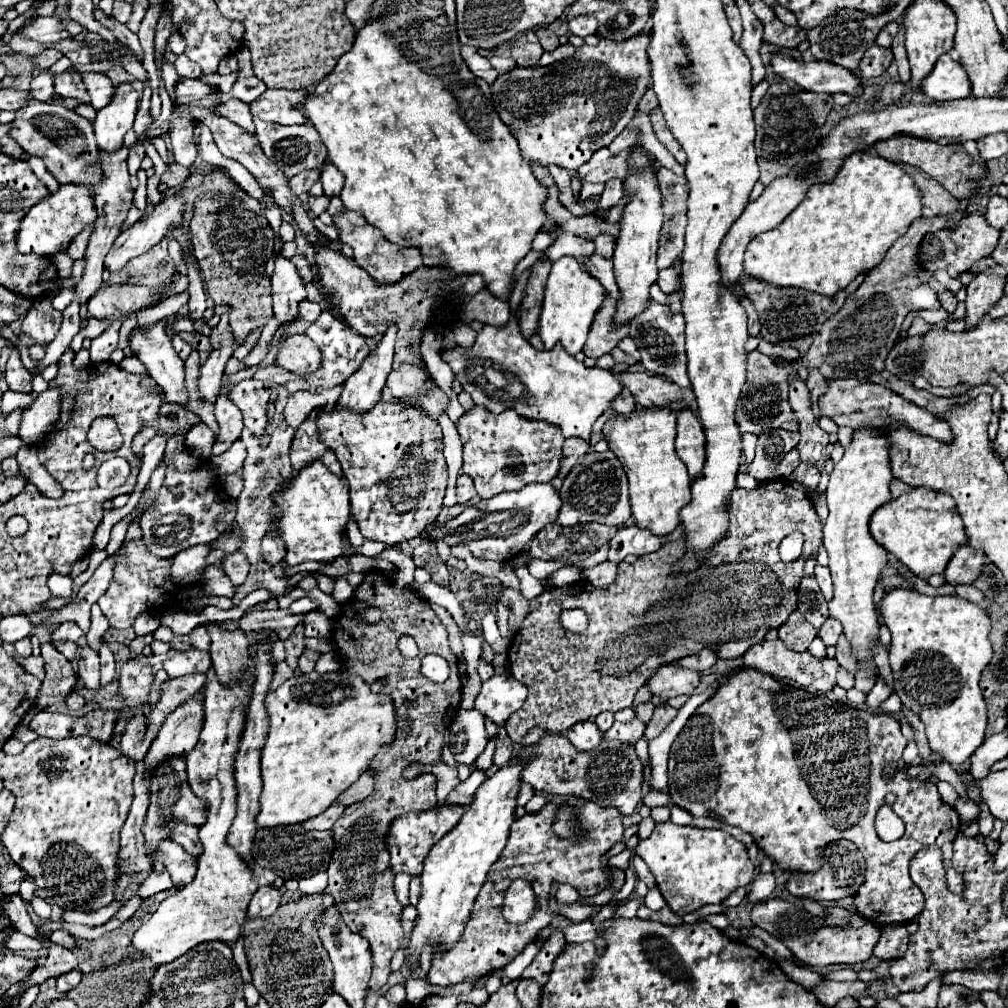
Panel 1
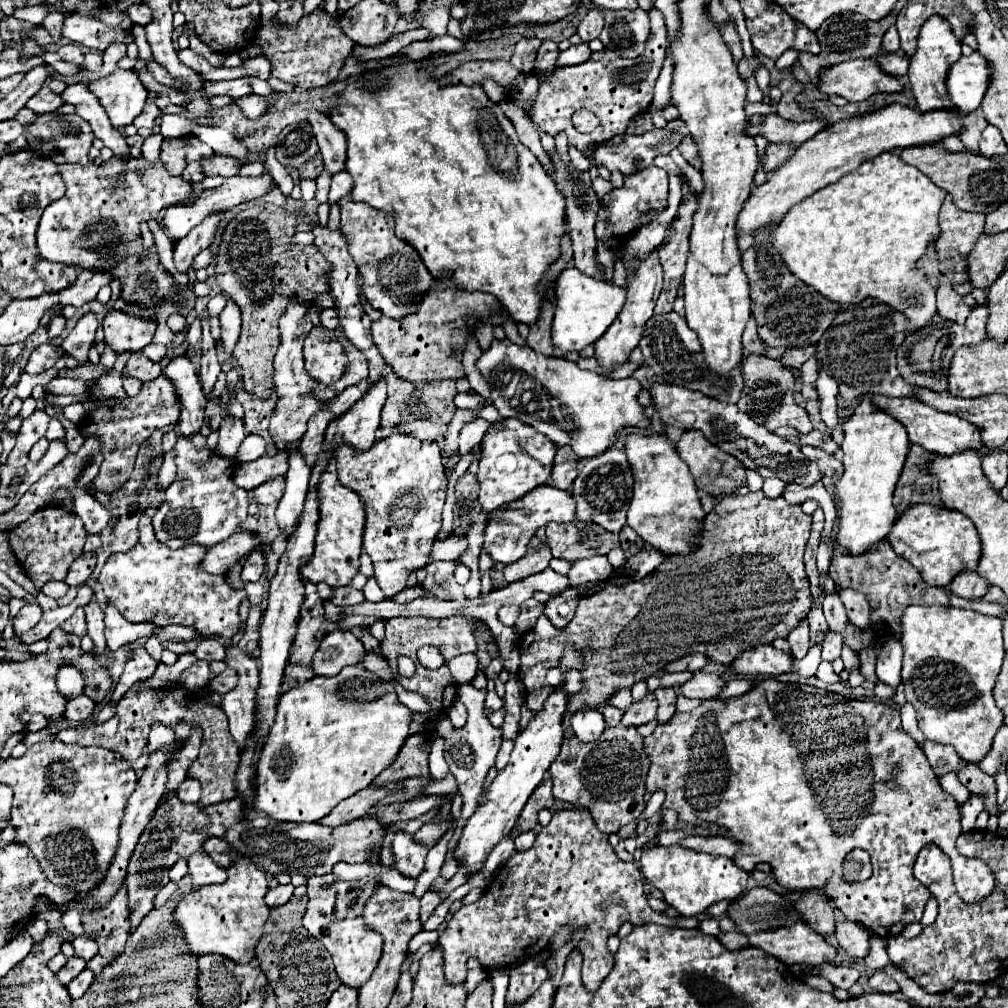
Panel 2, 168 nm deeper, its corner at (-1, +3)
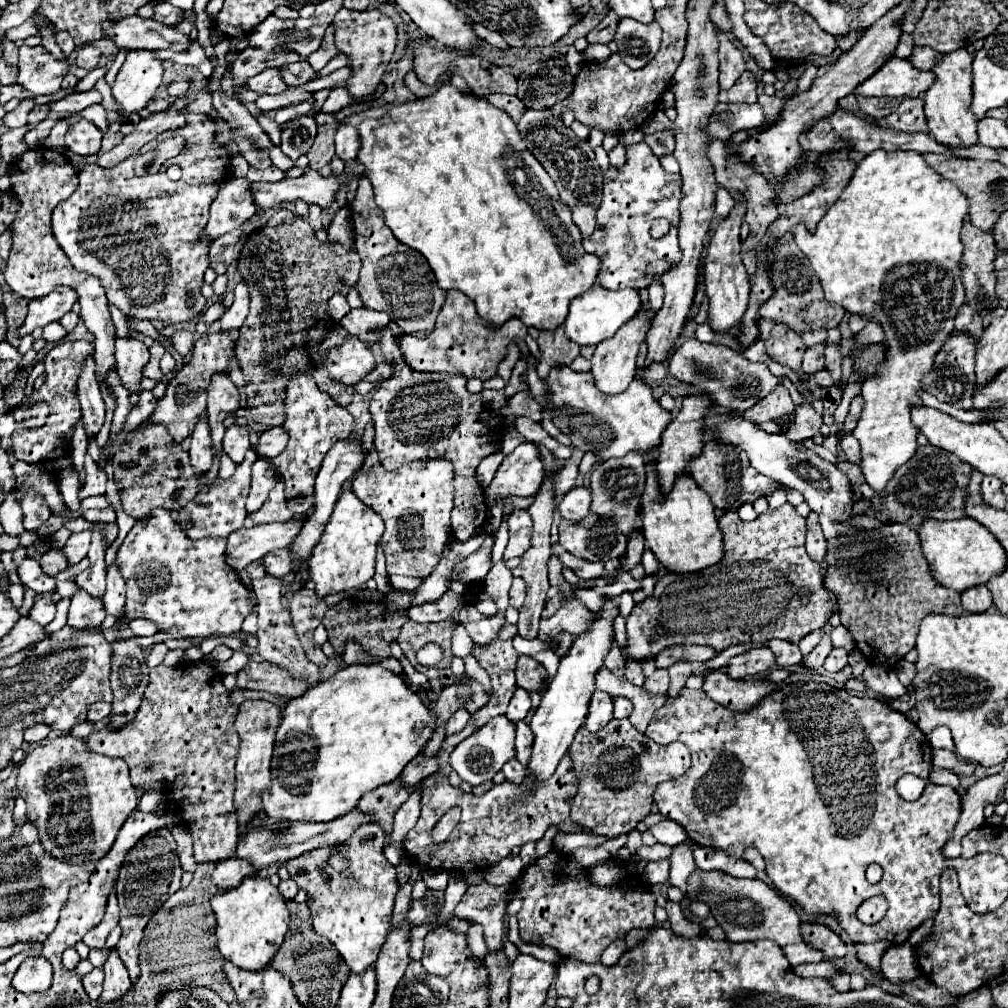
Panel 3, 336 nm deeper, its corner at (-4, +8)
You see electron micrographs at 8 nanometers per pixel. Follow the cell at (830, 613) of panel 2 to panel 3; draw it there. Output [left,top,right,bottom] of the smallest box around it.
[831,625,855,651]

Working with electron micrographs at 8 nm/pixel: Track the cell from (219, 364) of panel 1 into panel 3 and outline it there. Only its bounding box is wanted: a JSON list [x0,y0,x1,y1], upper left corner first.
[219,283,249,331]

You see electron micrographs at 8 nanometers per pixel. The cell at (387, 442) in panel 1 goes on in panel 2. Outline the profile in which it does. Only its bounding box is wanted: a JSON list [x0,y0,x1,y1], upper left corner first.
[336,430,446,598]

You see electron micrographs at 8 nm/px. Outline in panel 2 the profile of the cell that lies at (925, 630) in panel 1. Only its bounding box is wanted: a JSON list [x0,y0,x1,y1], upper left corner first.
[902,606,1004,764]

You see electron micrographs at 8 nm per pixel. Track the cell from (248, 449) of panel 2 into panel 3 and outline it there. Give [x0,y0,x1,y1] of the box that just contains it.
[255,427,289,459]

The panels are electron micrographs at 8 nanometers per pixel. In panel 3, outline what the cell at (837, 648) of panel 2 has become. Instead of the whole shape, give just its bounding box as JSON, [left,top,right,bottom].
[825,647,847,671]

